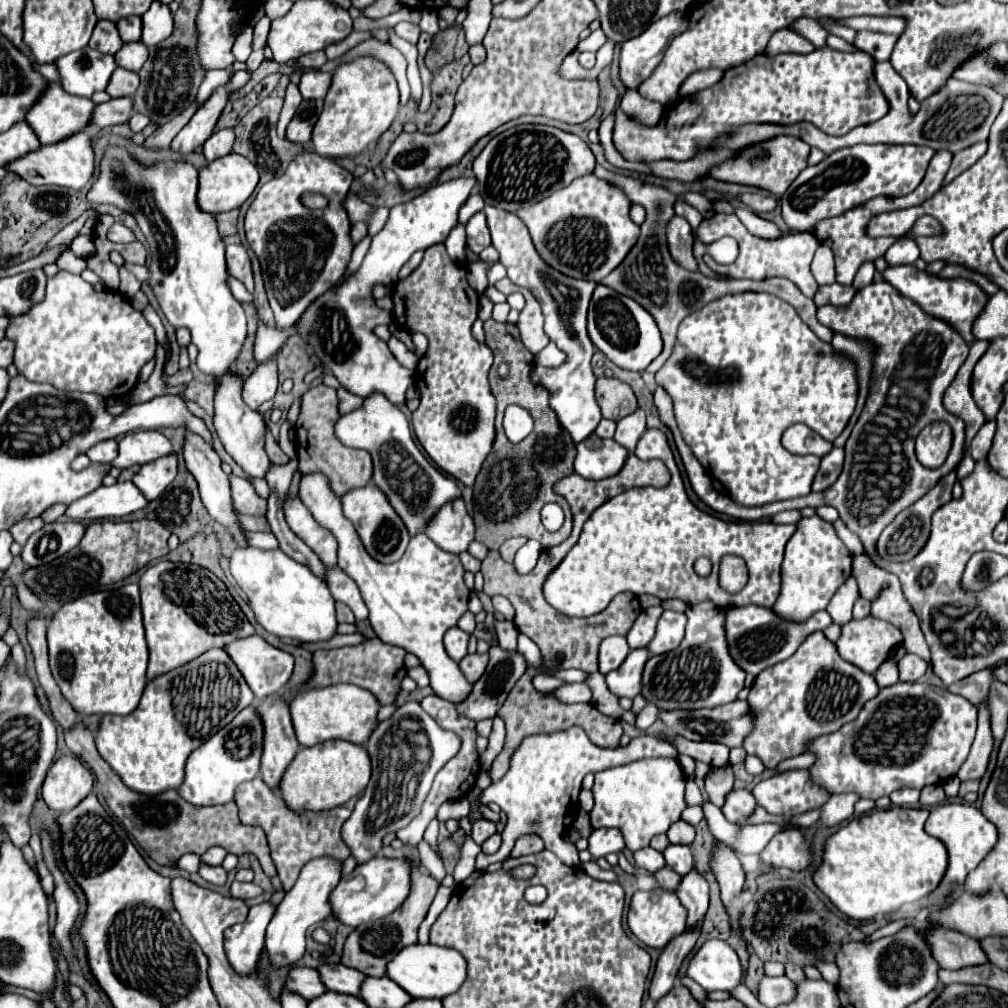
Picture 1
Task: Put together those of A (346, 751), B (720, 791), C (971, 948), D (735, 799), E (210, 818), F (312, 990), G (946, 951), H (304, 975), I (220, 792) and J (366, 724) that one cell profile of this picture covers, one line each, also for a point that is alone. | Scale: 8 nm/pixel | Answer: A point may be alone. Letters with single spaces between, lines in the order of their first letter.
A
B
C G
D
E
F H
I
J

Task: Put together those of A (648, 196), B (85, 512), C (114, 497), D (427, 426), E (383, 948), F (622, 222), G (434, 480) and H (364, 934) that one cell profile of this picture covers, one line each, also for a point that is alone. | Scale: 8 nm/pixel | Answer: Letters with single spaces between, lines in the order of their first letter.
A
B C
D
E H
F
G

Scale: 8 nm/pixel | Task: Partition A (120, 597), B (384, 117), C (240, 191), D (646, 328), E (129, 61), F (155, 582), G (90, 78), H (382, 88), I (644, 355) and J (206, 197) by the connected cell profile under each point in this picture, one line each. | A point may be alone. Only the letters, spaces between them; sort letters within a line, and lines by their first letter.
A
B H
C J
D I
E
F
G

